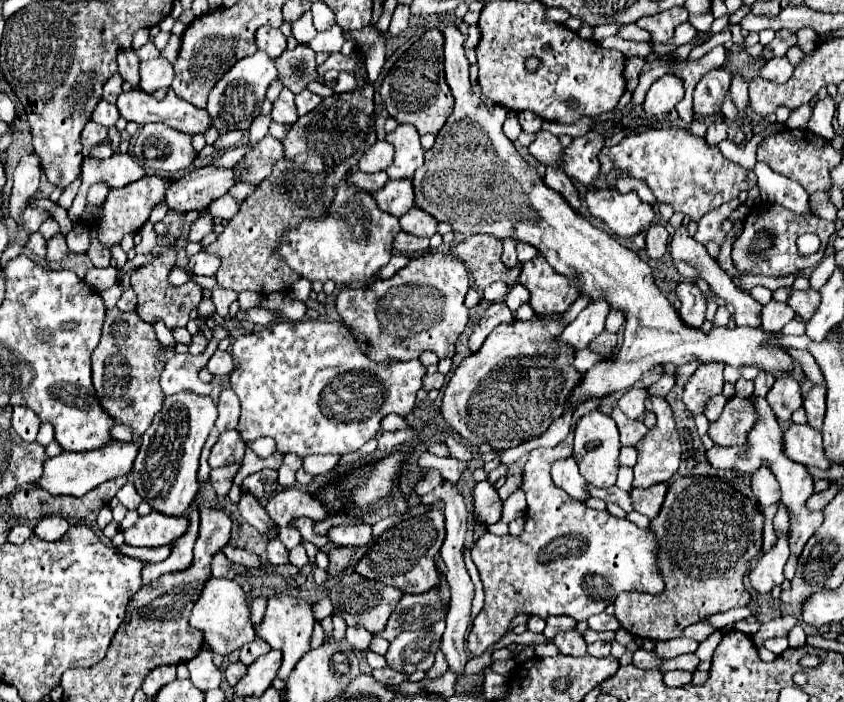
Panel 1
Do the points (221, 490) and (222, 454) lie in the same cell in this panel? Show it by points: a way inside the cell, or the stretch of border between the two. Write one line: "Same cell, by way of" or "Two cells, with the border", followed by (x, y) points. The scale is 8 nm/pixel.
Two cells, with the border (212, 469), (221, 468), (222, 466), (227, 466), (228, 464), (241, 463)

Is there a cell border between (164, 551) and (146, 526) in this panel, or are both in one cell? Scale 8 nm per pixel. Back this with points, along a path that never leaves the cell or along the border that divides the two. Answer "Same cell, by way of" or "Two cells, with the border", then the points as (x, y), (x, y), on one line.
Two cells, with the border (125, 543), (128, 546), (146, 548), (157, 548), (160, 546), (171, 545)

